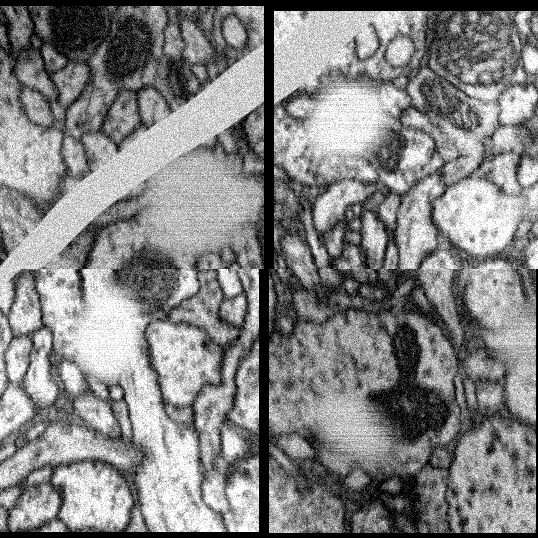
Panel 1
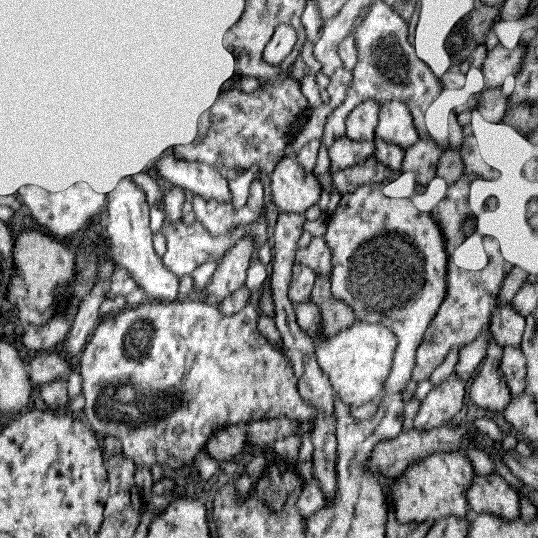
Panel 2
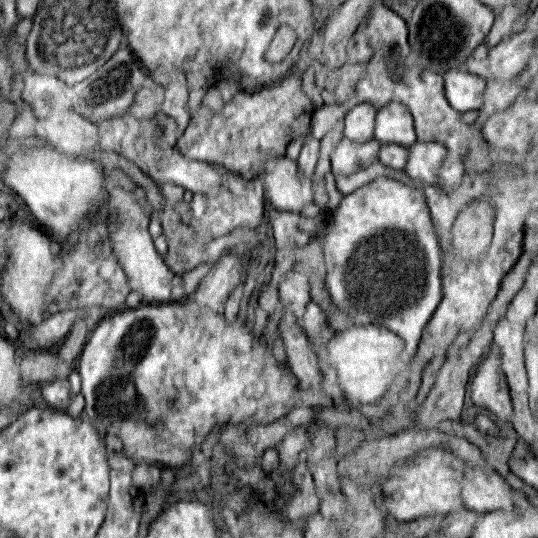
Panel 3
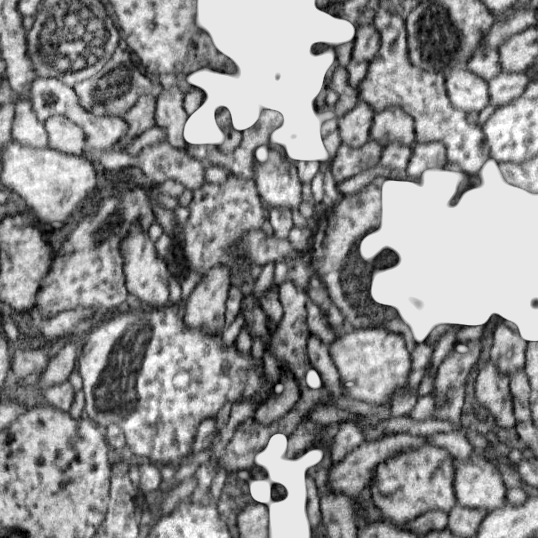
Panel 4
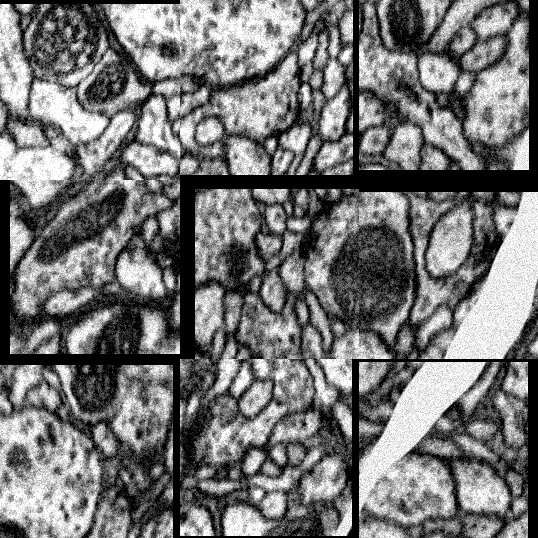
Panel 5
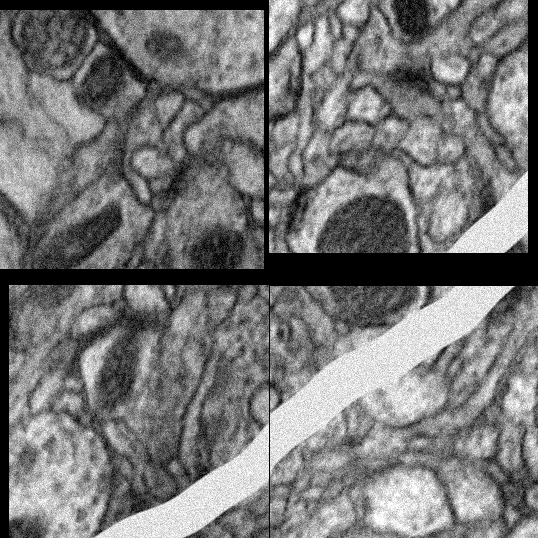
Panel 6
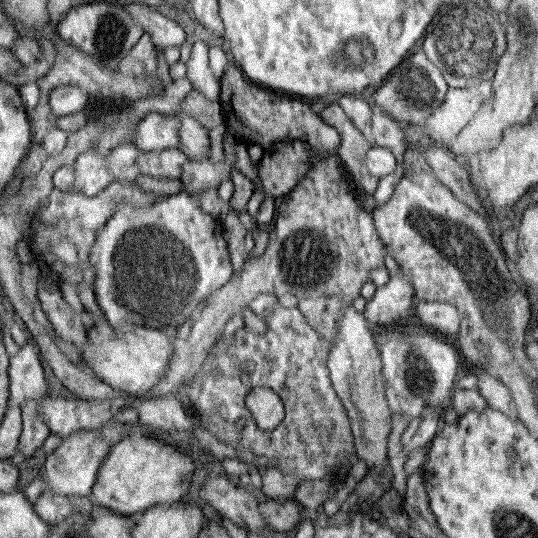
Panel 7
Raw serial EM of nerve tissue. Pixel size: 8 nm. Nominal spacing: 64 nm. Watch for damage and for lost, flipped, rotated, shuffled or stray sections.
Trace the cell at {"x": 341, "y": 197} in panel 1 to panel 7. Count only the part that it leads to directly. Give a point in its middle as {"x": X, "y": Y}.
{"x": 380, "y": 163}

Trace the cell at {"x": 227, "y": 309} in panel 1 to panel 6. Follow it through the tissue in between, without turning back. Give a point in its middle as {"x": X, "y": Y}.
{"x": 283, "y": 309}

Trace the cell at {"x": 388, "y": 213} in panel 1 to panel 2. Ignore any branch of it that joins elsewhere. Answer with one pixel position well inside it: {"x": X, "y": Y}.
{"x": 157, "y": 216}

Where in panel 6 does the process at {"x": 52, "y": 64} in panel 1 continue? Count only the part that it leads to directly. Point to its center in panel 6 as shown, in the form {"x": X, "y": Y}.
{"x": 486, "y": 27}

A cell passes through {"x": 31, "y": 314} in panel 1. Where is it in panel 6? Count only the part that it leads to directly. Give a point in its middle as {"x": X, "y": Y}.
{"x": 521, "y": 403}

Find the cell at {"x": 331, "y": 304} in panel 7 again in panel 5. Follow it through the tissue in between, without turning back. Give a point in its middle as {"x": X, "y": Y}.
{"x": 234, "y": 301}

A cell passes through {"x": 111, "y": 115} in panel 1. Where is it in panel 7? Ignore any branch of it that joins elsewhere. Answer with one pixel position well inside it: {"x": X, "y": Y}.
{"x": 155, "y": 133}

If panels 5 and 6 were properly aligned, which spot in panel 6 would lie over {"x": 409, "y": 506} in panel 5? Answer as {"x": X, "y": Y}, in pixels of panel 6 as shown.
{"x": 414, "y": 522}

